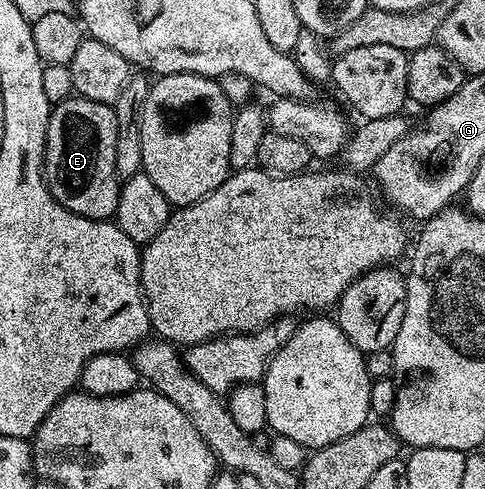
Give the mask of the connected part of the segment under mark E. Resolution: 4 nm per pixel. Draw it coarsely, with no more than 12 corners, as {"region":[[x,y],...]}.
{"region":[[54,103],[45,181],[67,210],[117,211],[117,113]]}

